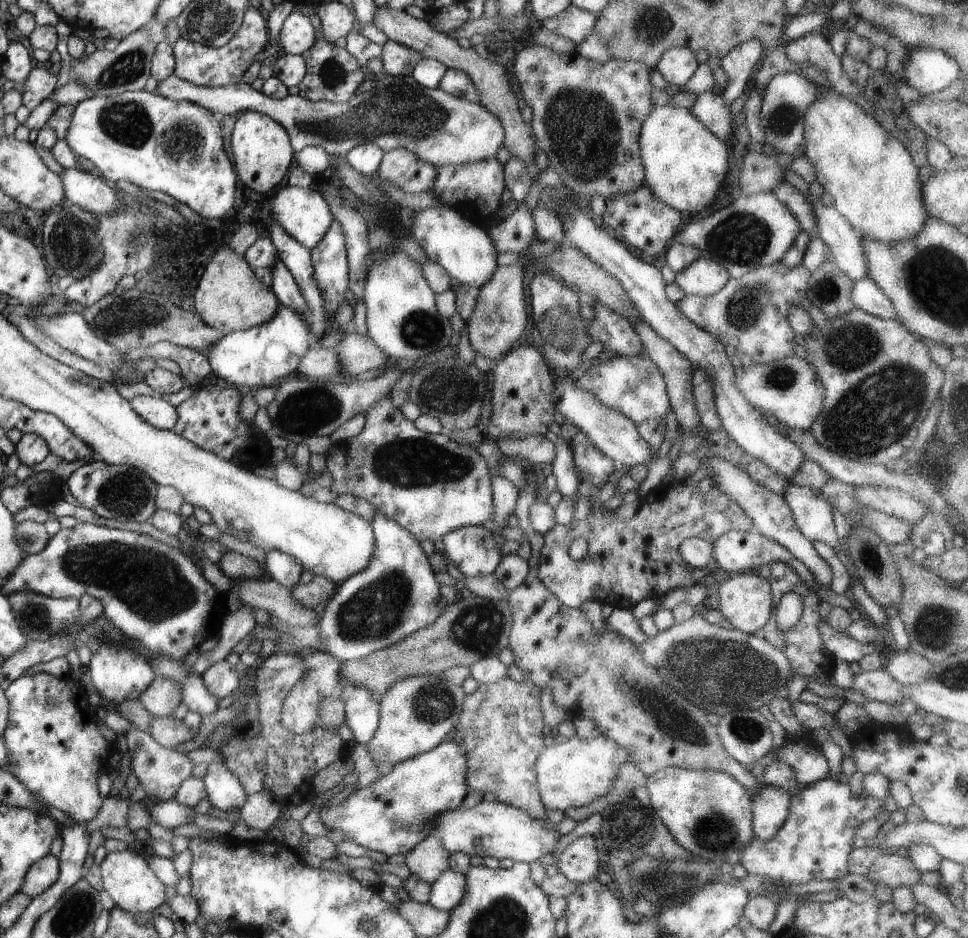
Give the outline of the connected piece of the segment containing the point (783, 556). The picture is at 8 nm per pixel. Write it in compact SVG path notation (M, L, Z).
M732 530L725 532L714 543L714 560L720 566L720 574L731 575L733 573L757 572L764 564L771 566L774 562L784 562L792 568L796 568L798 559L786 550L780 542L772 540L758 532Z

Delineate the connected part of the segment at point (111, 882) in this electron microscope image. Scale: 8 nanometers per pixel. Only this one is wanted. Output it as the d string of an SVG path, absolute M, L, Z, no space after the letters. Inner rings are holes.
M130 849L109 853L100 864L103 890L109 892L116 907L126 912L152 912L164 904L166 885L160 876L148 866L147 860L134 854Z

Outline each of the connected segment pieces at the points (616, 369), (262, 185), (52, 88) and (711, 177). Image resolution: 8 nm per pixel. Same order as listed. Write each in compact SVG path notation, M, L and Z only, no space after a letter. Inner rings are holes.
M614 356L596 367L589 367L585 374L575 381L580 390L592 392L596 400L606 404L608 408L620 411L632 422L642 424L650 418L664 418L672 413L670 396L663 374L653 360L639 356Z
M255 111L244 112L236 120L230 148L237 180L260 194L270 192L282 182L296 156L286 130L277 121Z
M36 63L27 80L24 80L21 96L23 105L30 111L57 90L57 78L49 70L48 65Z
M657 106L648 114L648 118L642 122L640 130L640 152L644 166L644 185L652 190L652 194L664 204L691 214L706 213L710 210L710 204L722 184L722 174L728 171L727 143L710 132L706 124L700 122L688 109L678 106Z

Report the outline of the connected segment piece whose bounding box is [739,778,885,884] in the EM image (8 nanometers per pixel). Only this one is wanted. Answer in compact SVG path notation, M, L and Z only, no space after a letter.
M824 778L792 792L791 805L784 824L768 840L756 836L749 840L739 863L749 876L757 874L772 883L800 884L811 880L838 880L847 872L848 856L854 851L854 830L862 822L885 811L885 804L868 792L854 794L849 784Z

